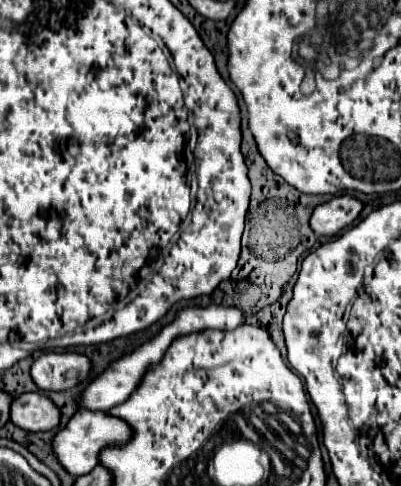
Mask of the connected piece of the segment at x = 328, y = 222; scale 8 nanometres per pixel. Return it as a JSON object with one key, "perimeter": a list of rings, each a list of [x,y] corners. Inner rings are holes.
{"perimeter":[[[338,195],[330,201],[318,205],[312,213],[310,225],[320,235],[336,235],[344,227],[352,225],[352,221],[360,215],[362,203],[352,195]]]}

